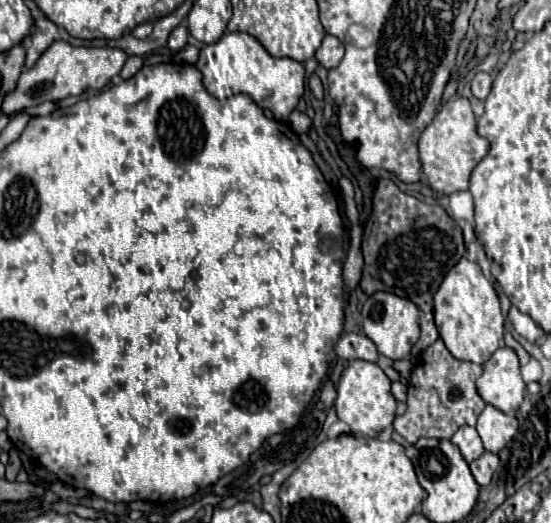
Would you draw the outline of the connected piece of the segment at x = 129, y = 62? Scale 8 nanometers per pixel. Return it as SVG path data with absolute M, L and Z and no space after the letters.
M129 56L121 70L120 76L127 80L133 77L142 67L143 59L139 56Z

